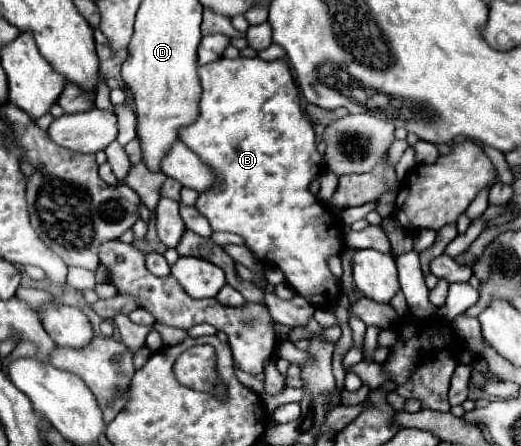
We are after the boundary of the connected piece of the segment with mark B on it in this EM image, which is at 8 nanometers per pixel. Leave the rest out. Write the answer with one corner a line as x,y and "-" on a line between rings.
239,56
235,60
229,60
229,58
219,58
215,62
209,62
209,64
203,64
199,66
199,80
201,80
201,86
203,86
203,94
201,94
201,100
199,100
199,120
187,128
181,128
179,130
179,136
181,136
181,142
185,142
205,164
209,164
215,174
217,174
217,182
211,190
199,194
199,200
195,204
195,208
209,220
213,232
233,232
233,234
239,234
243,236
245,240
245,246
261,260
261,262
269,262
273,266
277,266
283,274
285,274
285,280
287,280
287,286
303,296
309,304
313,306
329,306
341,292
341,284
339,284
339,278
333,276
333,272
329,270
327,266
327,260
335,254
341,254
343,250
343,226
341,226
341,232
331,232
331,224
335,224
337,216
333,212
329,212
327,208
323,208
323,204
319,204
319,200
309,192
309,182
315,174
319,174
323,170
323,156
317,152
317,142
315,142
315,132
313,132
313,126
311,122
307,120
305,112
301,110
301,104
299,104
299,90
295,86
295,80
291,76
291,70
287,66
285,60
273,60
273,62
265,62
261,60
259,56
255,58
245,58
245,56

